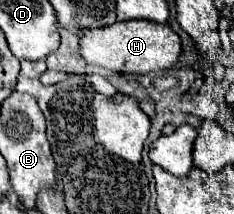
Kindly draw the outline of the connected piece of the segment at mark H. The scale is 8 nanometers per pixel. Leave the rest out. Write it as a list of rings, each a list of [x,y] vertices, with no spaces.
[[[126,20],[106,28],[84,30],[80,36],[80,52],[88,64],[96,64],[112,72],[150,74],[174,68],[182,54],[182,44],[180,36],[168,24],[158,24],[152,20]]]

